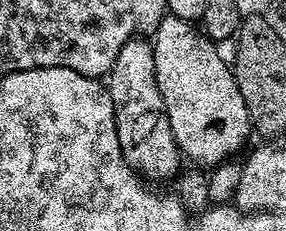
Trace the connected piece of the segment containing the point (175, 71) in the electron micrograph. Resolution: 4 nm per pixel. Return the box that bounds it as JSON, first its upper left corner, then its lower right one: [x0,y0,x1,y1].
[153,16,253,167]

